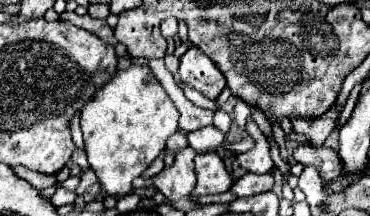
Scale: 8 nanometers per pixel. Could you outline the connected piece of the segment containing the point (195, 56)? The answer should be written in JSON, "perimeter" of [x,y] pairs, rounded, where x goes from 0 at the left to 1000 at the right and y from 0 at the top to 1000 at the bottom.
{"perimeter":[[[516,213],[495,259],[489,259],[489,315],[484,352],[500,389],[522,398],[559,454],[586,454],[597,417],[608,407],[608,352],[597,324],[581,306],[581,287],[554,259],[538,222]]]}

